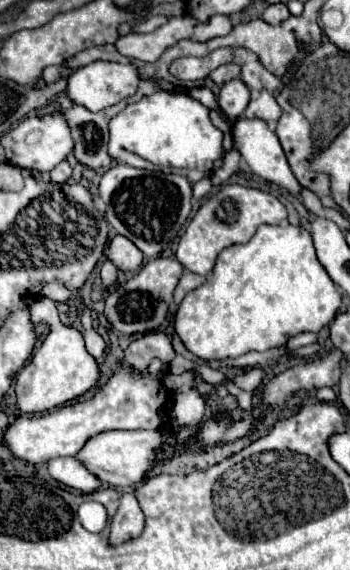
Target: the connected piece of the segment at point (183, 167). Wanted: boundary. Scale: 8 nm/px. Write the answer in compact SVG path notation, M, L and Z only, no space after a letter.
M157 90L141 102L129 104L109 122L109 154L117 162L147 170L187 176L193 184L209 178L213 162L223 158L223 132L213 126L209 108L189 94Z

